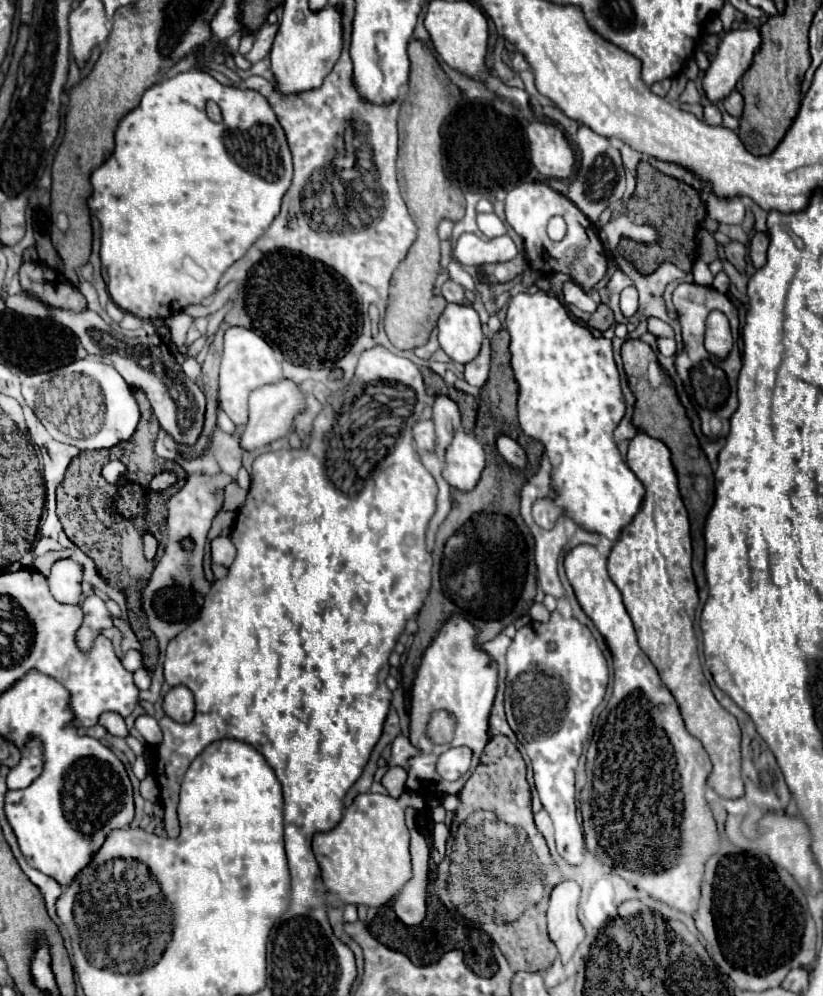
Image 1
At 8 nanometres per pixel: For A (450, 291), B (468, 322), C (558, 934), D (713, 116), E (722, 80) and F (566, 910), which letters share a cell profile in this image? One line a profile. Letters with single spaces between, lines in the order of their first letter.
A
B
C F
D
E

